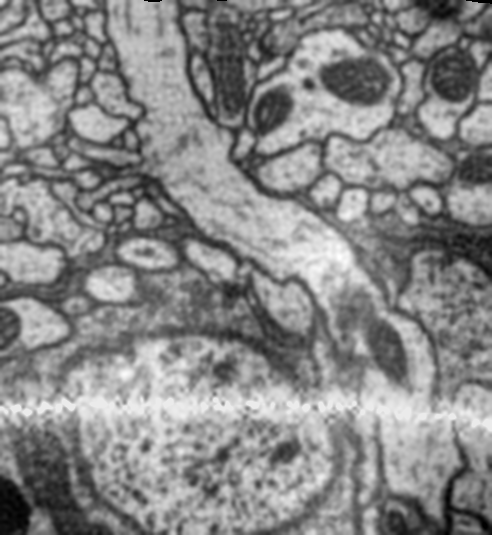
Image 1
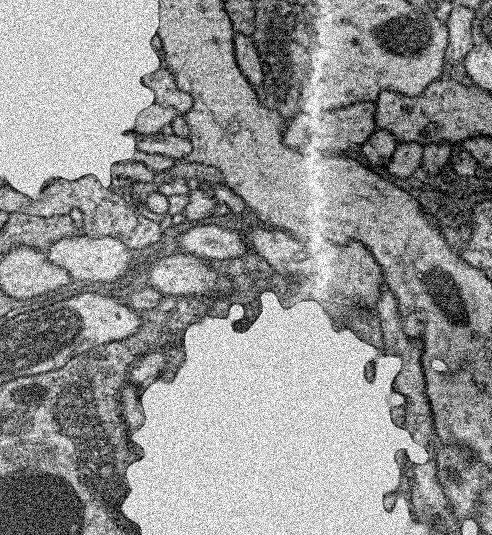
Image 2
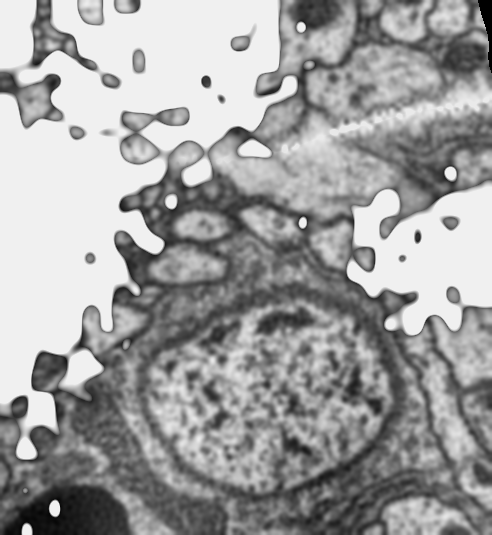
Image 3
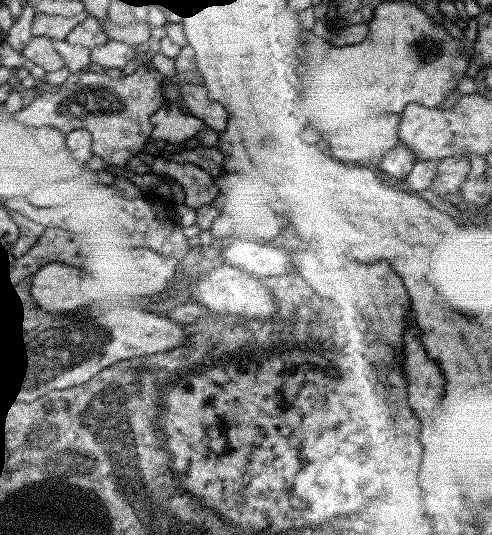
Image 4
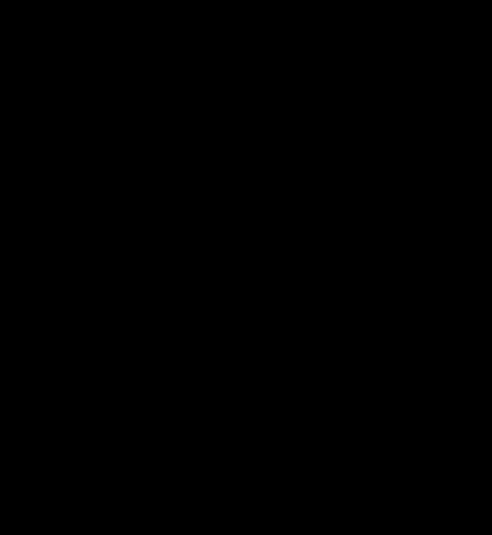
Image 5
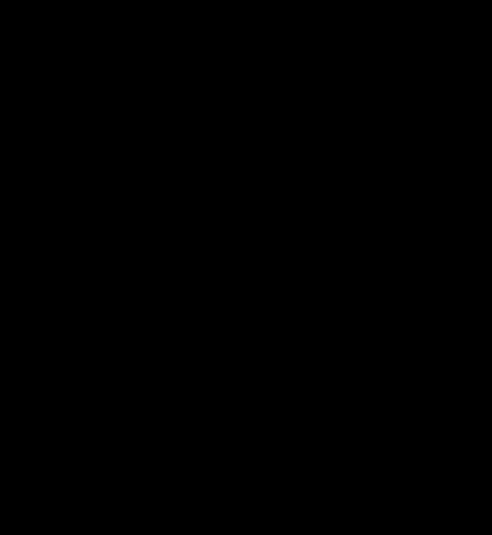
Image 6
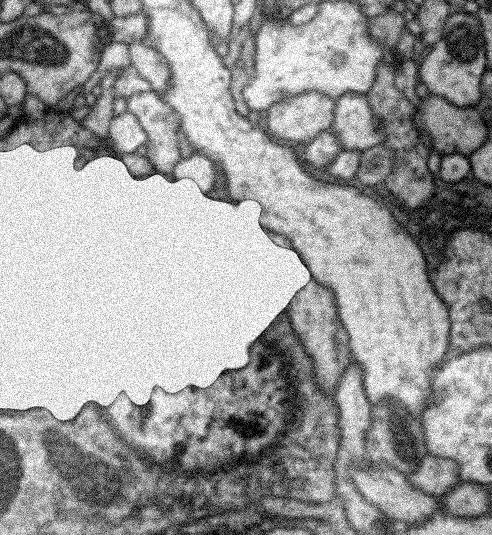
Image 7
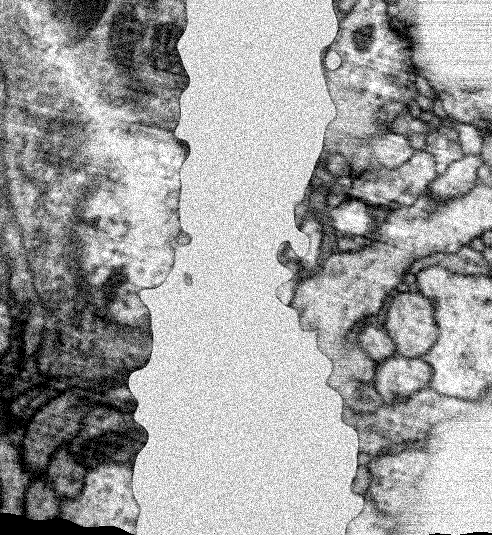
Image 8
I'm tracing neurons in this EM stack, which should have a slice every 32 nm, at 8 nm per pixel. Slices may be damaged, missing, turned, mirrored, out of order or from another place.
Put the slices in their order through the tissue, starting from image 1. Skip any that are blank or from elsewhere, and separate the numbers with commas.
1, 2, 3, 4, 7, 8

